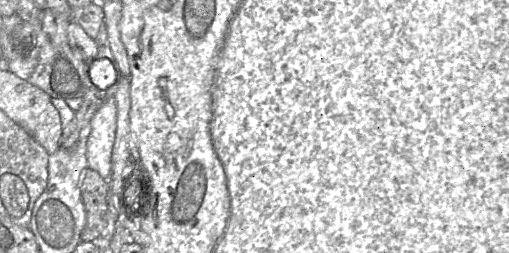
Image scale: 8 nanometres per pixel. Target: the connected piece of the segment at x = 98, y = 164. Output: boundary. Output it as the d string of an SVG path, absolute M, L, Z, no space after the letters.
M114 97L107 99L92 117L87 141L88 168L108 180L112 173L112 149L117 128L117 107Z

